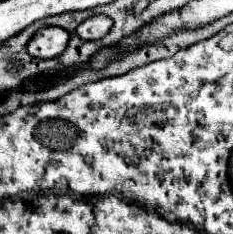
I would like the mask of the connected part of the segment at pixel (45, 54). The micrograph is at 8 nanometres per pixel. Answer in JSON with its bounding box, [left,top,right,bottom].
[27,26,69,58]

